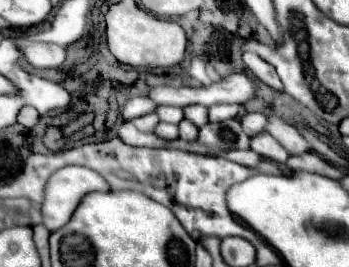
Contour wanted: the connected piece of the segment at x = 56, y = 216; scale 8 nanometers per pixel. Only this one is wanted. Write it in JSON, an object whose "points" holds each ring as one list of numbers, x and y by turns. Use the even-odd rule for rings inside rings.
{"points":[[69,165,55,171,45,185,45,195,41,203,43,225,53,233,63,227,79,205,81,197,91,191,107,191,109,185,105,179,79,165]]}

